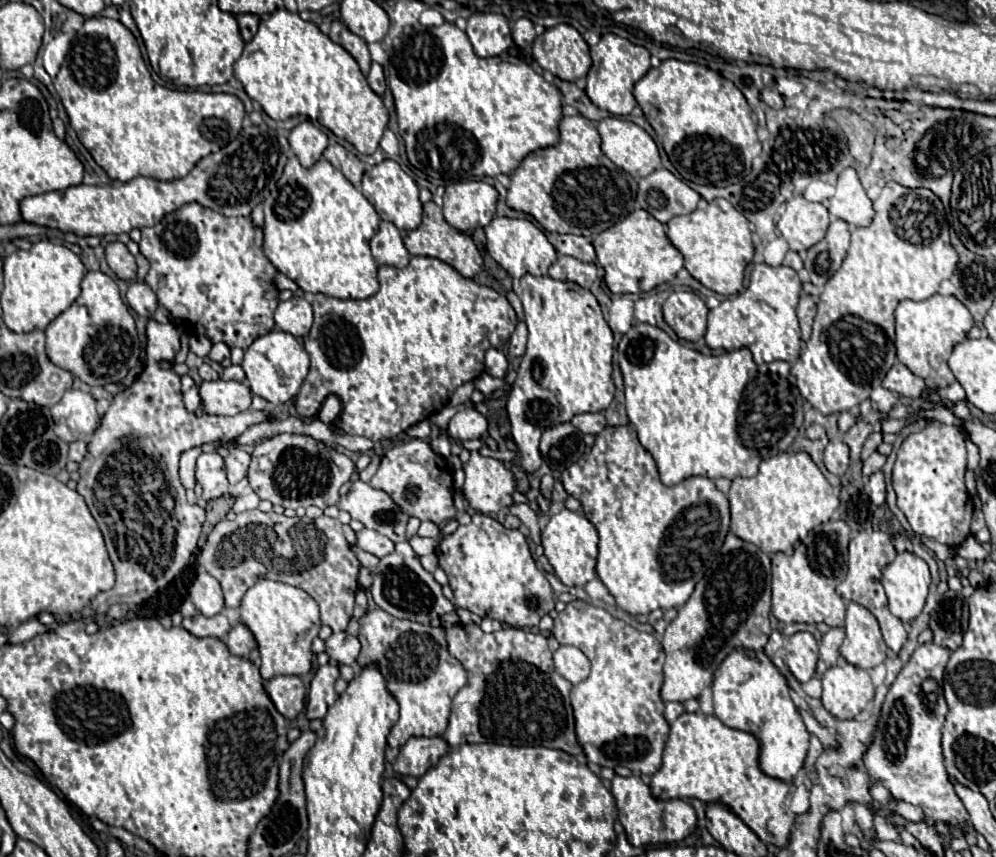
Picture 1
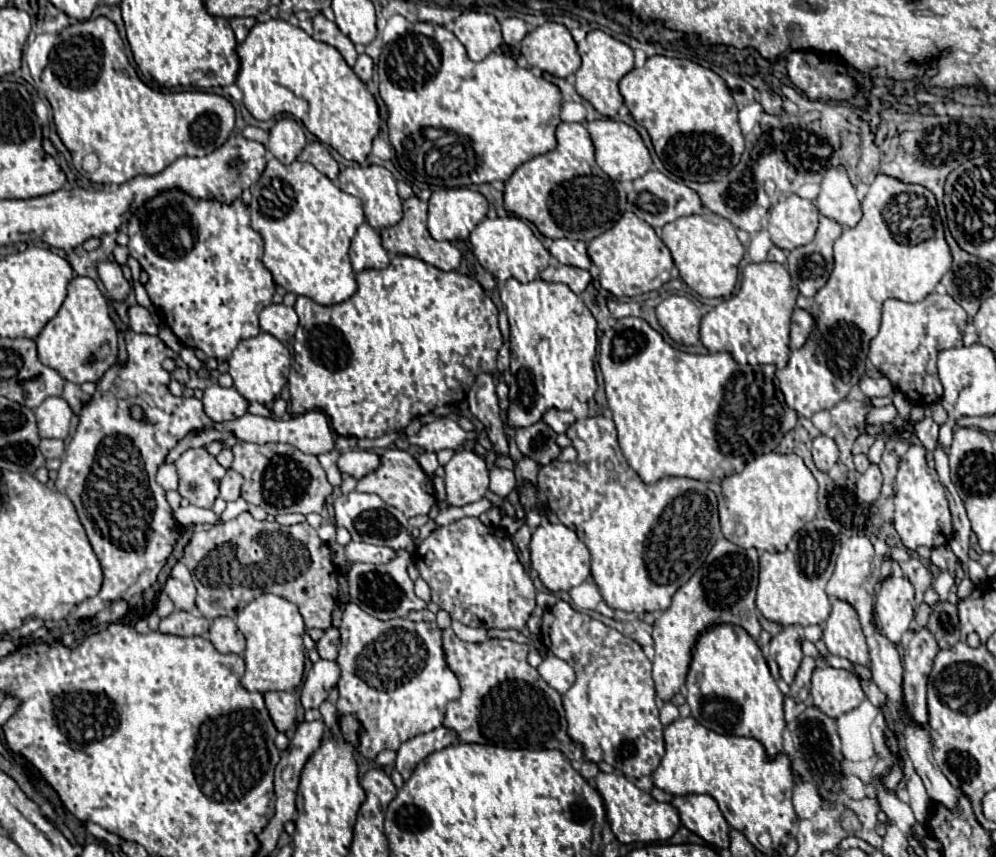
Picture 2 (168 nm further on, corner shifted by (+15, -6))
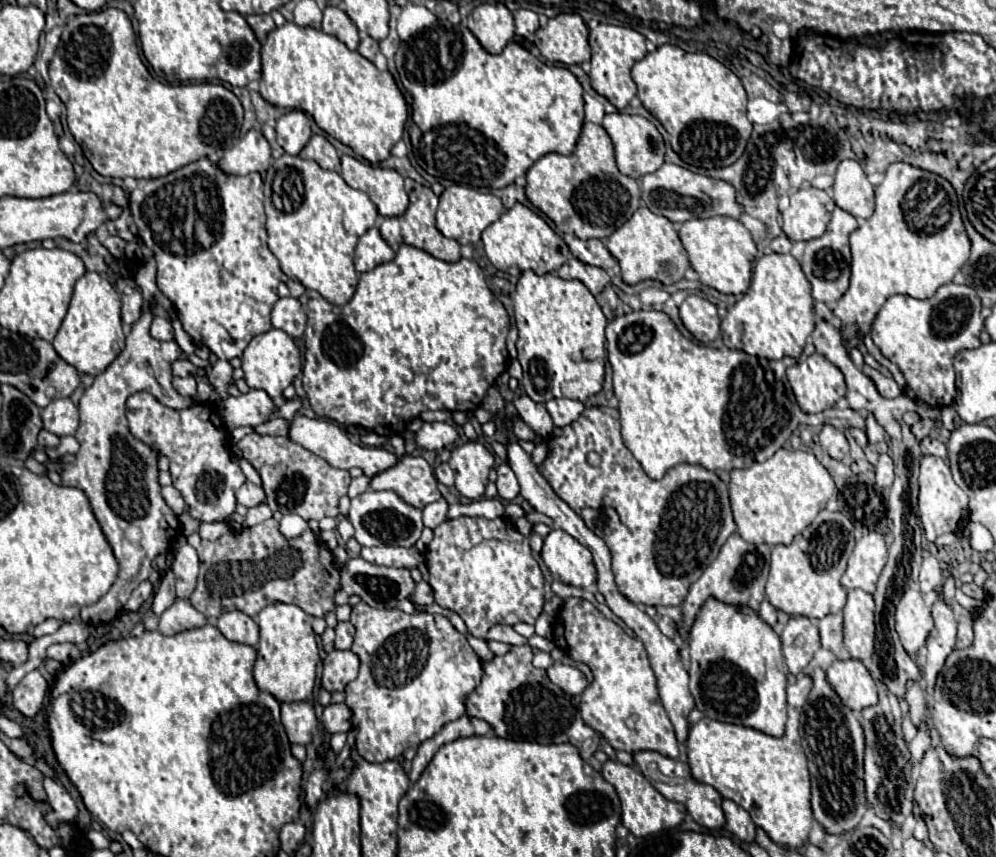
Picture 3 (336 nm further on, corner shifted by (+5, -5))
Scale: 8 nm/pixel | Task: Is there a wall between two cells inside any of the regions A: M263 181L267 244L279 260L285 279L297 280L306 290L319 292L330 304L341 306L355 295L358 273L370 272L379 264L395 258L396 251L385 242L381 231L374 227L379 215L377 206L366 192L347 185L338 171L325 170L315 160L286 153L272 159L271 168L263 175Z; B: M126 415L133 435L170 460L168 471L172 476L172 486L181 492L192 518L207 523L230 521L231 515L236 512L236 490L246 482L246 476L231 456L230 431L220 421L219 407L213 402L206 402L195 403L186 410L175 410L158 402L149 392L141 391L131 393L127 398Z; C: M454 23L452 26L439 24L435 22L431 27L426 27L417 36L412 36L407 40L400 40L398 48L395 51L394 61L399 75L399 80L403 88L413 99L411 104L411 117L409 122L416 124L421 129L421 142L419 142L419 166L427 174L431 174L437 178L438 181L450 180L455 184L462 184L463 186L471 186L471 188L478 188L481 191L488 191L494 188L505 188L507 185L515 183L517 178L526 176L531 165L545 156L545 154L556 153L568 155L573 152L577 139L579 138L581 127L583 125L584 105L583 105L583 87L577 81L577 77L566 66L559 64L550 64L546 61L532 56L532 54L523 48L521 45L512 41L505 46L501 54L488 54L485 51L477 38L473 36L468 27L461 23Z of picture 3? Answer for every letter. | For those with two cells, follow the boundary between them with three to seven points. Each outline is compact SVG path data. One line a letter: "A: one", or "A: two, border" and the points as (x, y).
A: two, border (373, 227), (356, 242), (354, 247), (353, 263), (357, 273)
B: one
C: one

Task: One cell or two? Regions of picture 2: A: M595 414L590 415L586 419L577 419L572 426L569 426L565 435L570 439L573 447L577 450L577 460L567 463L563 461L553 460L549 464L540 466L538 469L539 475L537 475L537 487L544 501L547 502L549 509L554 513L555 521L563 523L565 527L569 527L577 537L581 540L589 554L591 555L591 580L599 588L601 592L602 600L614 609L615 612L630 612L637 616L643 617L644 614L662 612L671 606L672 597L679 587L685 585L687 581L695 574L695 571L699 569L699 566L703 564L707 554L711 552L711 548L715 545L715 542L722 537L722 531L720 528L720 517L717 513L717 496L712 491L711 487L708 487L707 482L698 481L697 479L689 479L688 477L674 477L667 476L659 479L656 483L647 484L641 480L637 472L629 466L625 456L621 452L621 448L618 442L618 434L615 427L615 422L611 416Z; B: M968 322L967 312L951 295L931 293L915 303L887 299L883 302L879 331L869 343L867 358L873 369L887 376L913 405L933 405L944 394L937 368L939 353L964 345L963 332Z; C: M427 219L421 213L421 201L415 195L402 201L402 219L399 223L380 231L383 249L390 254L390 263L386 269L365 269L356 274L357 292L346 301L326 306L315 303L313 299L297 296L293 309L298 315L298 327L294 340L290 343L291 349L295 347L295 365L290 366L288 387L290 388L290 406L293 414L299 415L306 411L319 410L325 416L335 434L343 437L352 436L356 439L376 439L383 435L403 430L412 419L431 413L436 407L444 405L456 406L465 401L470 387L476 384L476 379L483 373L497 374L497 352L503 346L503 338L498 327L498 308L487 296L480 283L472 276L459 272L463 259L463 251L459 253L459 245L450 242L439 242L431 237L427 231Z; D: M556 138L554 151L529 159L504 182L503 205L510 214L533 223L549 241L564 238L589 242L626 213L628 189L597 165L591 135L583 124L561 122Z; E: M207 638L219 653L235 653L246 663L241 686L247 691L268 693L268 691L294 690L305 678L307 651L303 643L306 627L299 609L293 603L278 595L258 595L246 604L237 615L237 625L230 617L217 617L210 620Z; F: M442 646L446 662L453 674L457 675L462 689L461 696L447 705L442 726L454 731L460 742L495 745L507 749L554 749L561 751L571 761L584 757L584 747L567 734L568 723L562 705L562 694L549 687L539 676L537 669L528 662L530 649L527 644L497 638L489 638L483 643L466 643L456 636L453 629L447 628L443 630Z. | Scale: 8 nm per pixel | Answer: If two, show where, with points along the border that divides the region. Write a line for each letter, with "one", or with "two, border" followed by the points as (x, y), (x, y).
A: one
B: one
C: two, border (391, 257), (398, 253), (409, 254), (442, 270), (458, 270)
D: one
E: two, border (237, 625), (236, 627), (245, 640), (242, 656)
F: one

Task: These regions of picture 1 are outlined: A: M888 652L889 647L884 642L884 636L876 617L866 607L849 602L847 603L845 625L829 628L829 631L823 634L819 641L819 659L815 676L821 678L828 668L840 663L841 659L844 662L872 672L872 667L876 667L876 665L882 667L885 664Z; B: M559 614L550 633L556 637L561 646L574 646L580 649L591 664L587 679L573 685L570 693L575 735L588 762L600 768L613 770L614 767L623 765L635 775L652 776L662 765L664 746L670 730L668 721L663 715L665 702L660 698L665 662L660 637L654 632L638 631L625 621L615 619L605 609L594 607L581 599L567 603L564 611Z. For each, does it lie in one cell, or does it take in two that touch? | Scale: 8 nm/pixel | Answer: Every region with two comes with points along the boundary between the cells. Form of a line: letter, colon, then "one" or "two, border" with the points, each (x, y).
A: two, border (844, 626), (843, 640), (838, 648), (840, 659)
B: one

